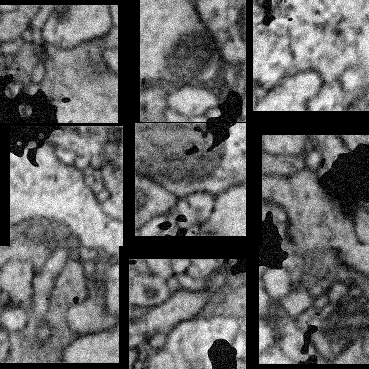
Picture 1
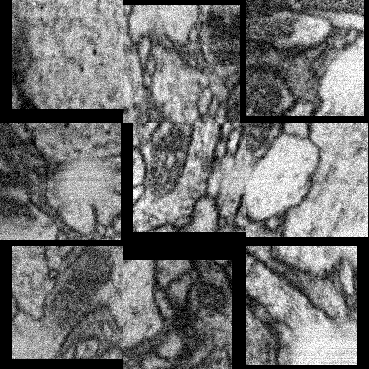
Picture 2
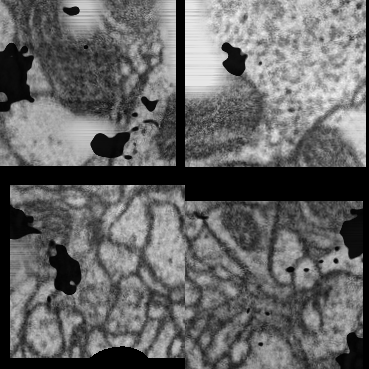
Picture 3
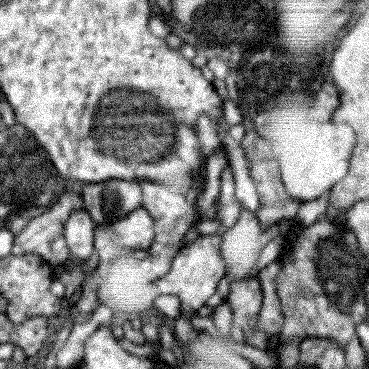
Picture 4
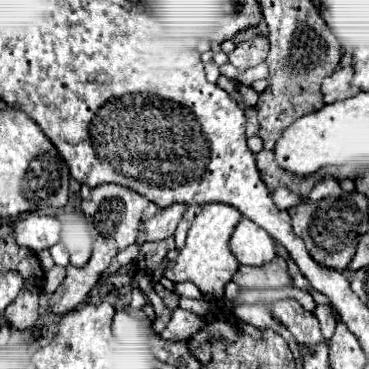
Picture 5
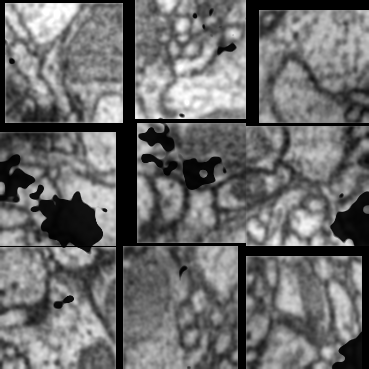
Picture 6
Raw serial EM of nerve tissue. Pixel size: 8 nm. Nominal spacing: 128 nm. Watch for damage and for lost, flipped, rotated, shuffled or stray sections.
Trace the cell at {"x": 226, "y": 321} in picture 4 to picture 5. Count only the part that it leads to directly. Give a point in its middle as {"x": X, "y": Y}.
{"x": 184, "y": 324}

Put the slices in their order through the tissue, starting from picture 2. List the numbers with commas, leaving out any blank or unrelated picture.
2, 4, 3, 5, 1, 6

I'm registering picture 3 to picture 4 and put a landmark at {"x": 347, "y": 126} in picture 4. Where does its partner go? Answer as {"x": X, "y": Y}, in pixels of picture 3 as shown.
{"x": 19, "y": 111}

